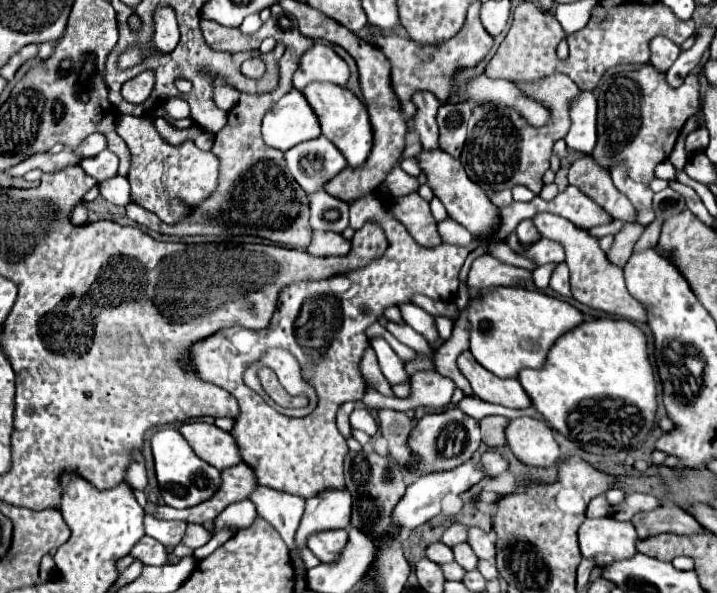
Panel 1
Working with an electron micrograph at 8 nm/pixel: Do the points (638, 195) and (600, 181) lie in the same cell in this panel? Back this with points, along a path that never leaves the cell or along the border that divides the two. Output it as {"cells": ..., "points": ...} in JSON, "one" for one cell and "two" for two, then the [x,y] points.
{"cells":"two","points":[[610,174],[615,189],[625,194],[628,200],[630,200],[631,205],[634,205],[637,216],[636,222]]}

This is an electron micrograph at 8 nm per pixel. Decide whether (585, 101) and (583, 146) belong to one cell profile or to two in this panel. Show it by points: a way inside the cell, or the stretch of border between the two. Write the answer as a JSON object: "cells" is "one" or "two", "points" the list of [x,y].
{"cells":"one","points":[[587,141]]}

